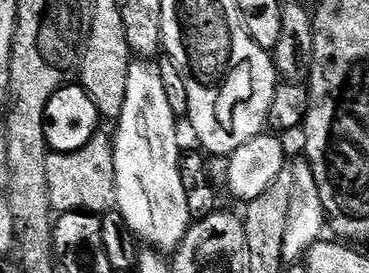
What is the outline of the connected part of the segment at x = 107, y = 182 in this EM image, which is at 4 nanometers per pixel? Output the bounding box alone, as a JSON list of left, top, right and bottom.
[46,132,118,215]

